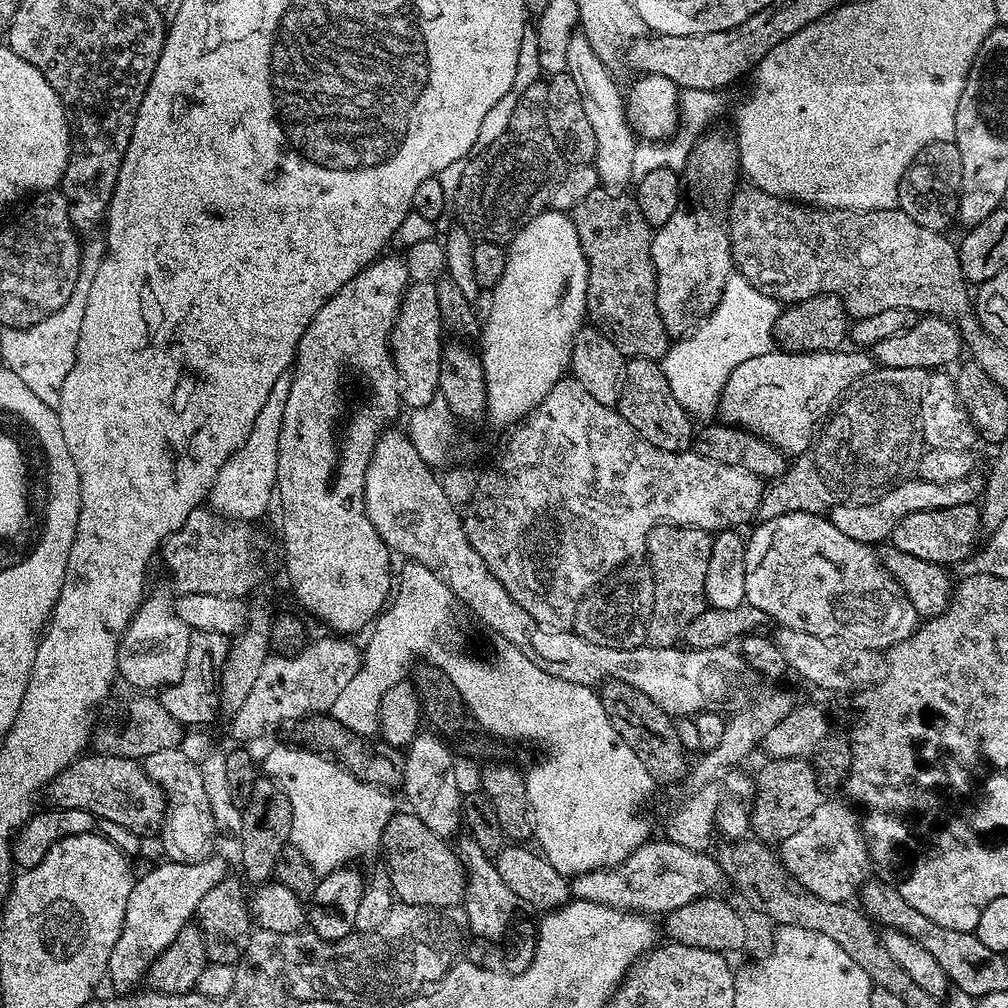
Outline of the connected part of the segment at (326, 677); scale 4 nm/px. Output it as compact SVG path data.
M329 636L324 640L311 641L297 653L273 653L262 664L253 689L233 714L228 724L228 734L236 744L248 744L260 739L270 728L282 722L293 722L313 714L331 711L335 699L344 687L358 674L363 651L346 638Z

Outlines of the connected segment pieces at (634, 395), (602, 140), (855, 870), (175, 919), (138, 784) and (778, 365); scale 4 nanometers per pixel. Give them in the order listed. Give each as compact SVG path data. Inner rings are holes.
M633 356L624 366L624 389L618 405L620 417L642 438L646 438L652 446L671 452L685 451L693 443L693 417L674 398L670 390L670 382L666 382L663 367L657 361L641 356Z
M575 34L566 48L567 71L578 82L578 94L582 94L580 103L586 110L586 119L594 130L596 143L595 166L601 185L609 190L624 190L633 183L632 171L636 168L636 144L638 137L628 122L626 113L626 96L616 85L614 77L608 73L609 68L600 56L594 54L590 42L586 42L583 34Z
M840 800L821 802L818 810L814 810L814 814L810 814L790 838L780 841L778 855L788 875L804 891L826 902L843 904L851 901L864 886L870 857L868 844L860 830L860 820L857 813L856 816L852 813L853 805Z
M209 855L198 863L174 863L163 861L150 872L133 883L126 902L126 917L123 918L122 934L110 952L107 977L116 990L132 990L139 980L147 975L153 961L161 956L162 950L176 940L178 934L194 916L202 898L225 880L228 864L224 857Z
M81 754L71 766L62 770L46 785L46 793L52 799L51 803L58 808L70 810L86 810L97 821L109 820L134 835L147 838L148 835L159 833L164 822L164 810L166 801L164 792L146 774L143 763L121 756L105 756L103 754Z
M773 350L742 362L728 376L720 391L719 419L754 432L785 454L799 454L811 446L826 414L857 376L874 367L867 351L789 352Z

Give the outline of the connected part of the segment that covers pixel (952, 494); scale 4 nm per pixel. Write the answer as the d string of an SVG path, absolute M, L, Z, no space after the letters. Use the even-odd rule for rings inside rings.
M969 474L954 482L934 483L919 478L909 478L894 487L885 488L865 504L840 504L831 508L828 519L842 534L864 543L878 544L878 541L889 539L894 526L908 513L918 513L919 510L949 508L973 504L981 499L985 481L977 474Z

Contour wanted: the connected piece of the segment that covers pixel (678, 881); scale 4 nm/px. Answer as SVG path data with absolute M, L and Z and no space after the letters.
M649 838L612 868L599 868L593 872L578 872L571 877L571 895L578 900L589 900L596 905L653 914L669 914L700 897L715 893L726 877L720 871L720 861L707 851L696 852L676 845L667 838Z

